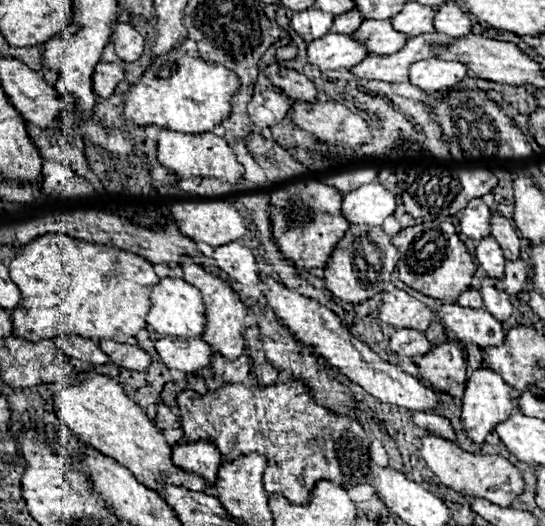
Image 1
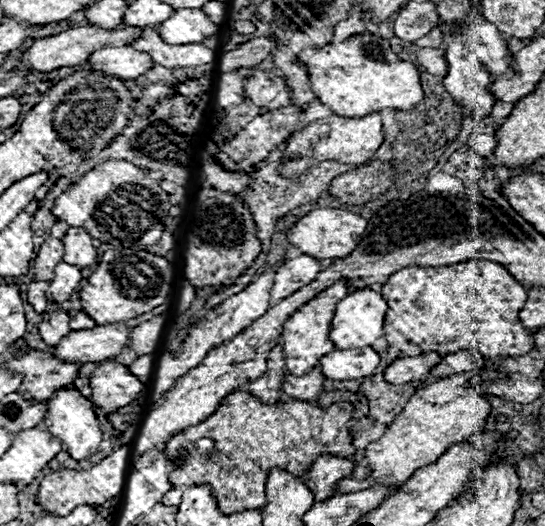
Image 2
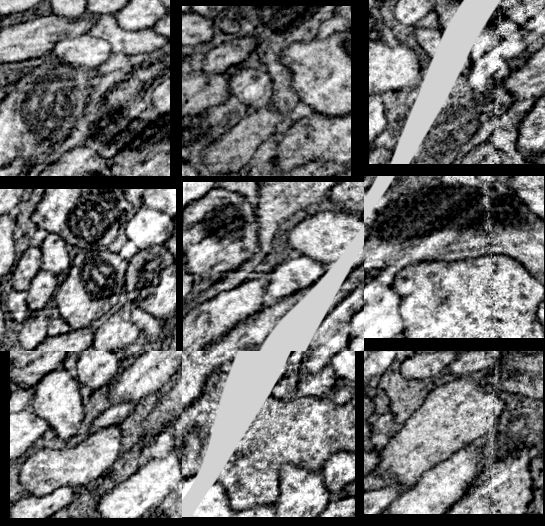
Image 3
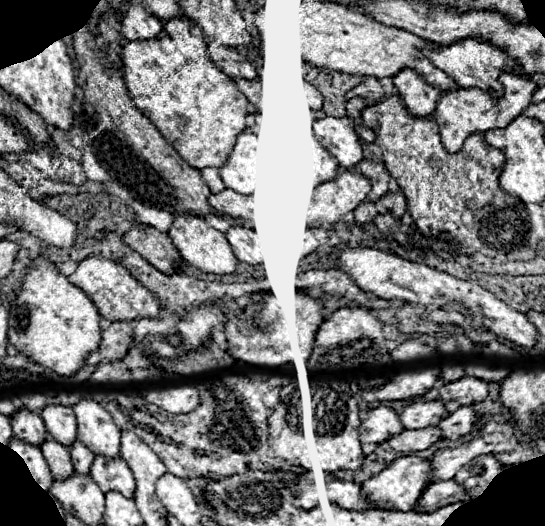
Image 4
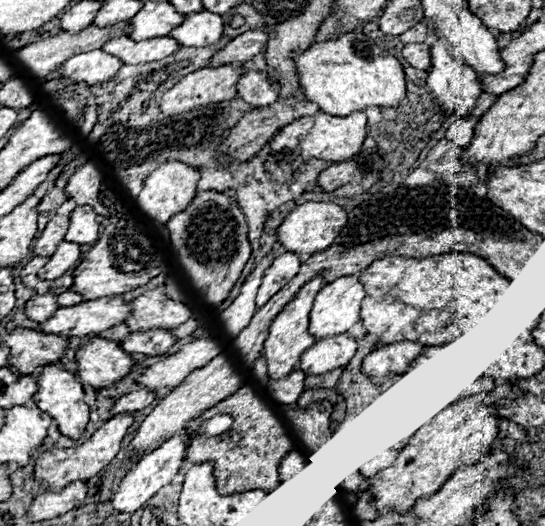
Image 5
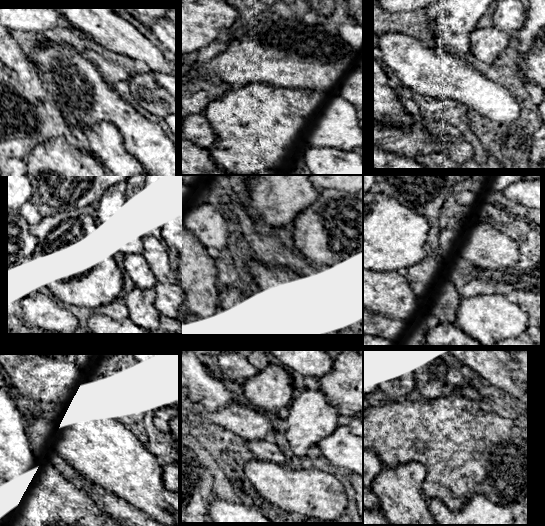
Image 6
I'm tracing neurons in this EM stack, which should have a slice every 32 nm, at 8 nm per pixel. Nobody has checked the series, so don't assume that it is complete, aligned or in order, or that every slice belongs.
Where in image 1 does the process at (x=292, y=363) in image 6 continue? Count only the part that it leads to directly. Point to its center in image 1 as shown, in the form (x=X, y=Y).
(x=476, y=328)

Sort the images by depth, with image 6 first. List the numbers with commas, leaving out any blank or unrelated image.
6, 4, 1, 3, 2, 5

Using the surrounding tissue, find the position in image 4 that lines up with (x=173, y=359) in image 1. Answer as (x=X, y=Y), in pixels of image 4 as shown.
(x=335, y=128)

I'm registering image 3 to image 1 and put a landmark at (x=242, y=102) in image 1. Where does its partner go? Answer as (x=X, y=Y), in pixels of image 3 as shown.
(x=275, y=78)

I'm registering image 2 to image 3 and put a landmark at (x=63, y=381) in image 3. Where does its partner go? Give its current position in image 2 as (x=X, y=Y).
(x=74, y=398)

